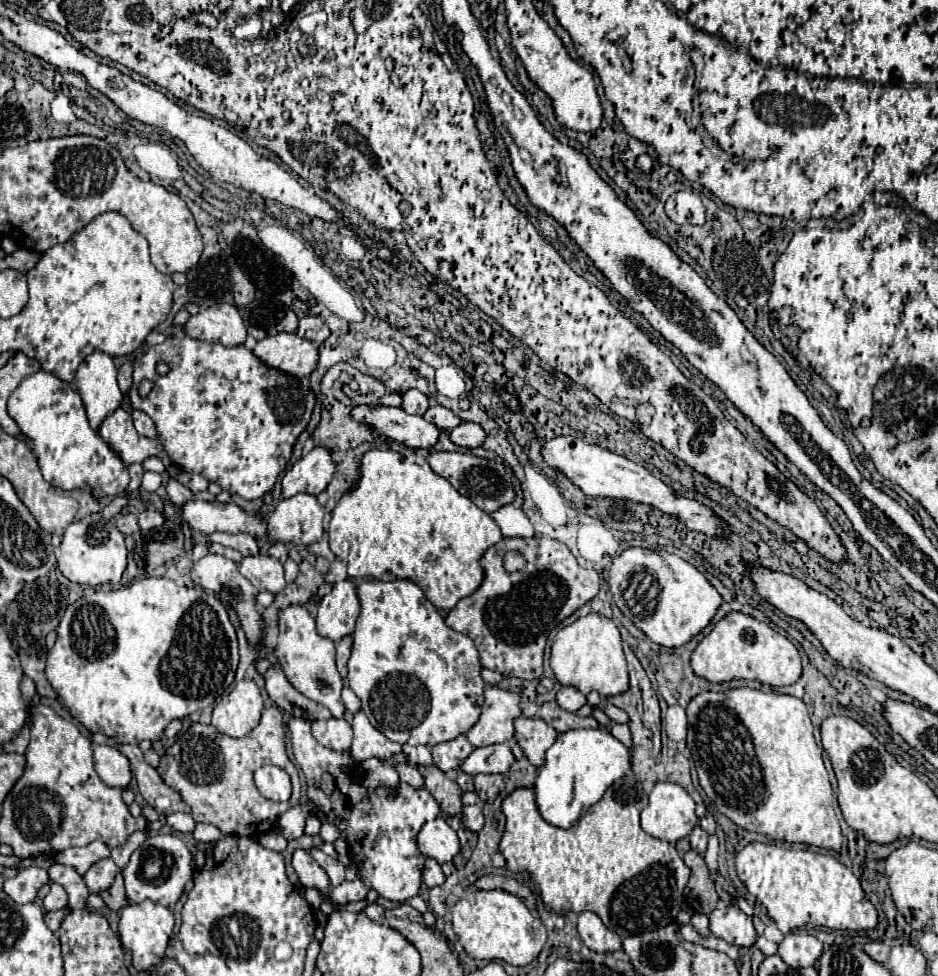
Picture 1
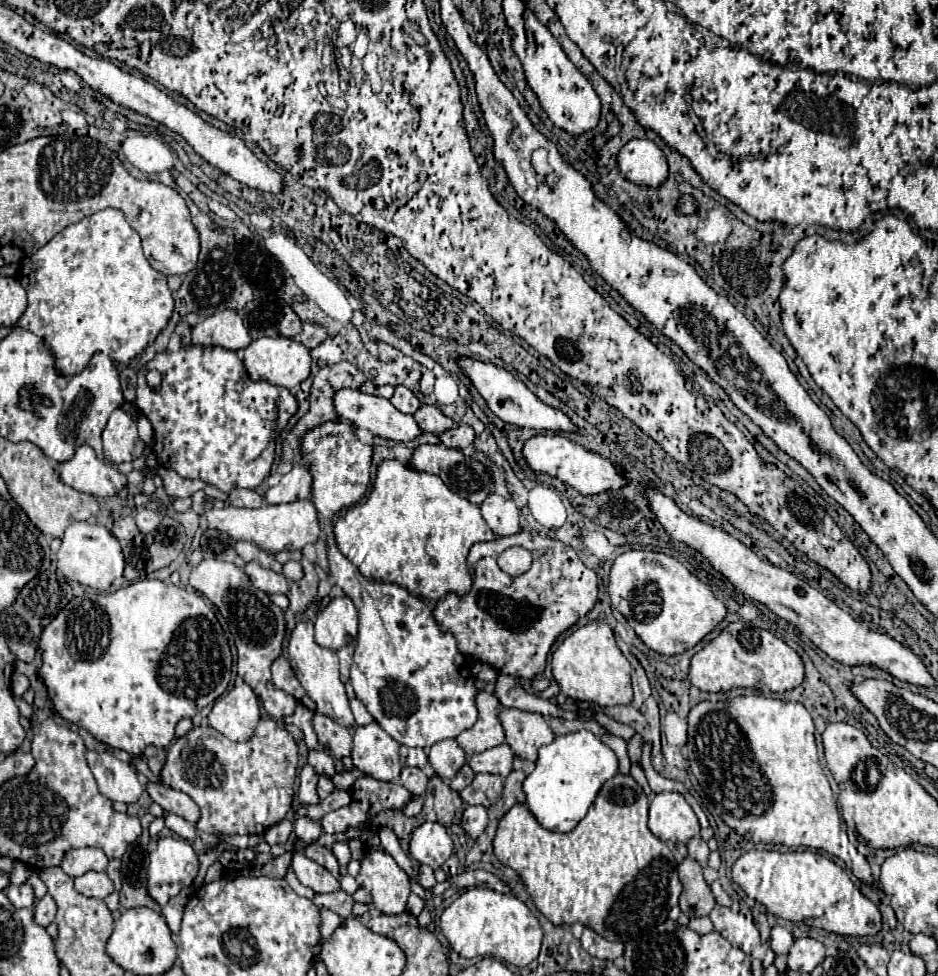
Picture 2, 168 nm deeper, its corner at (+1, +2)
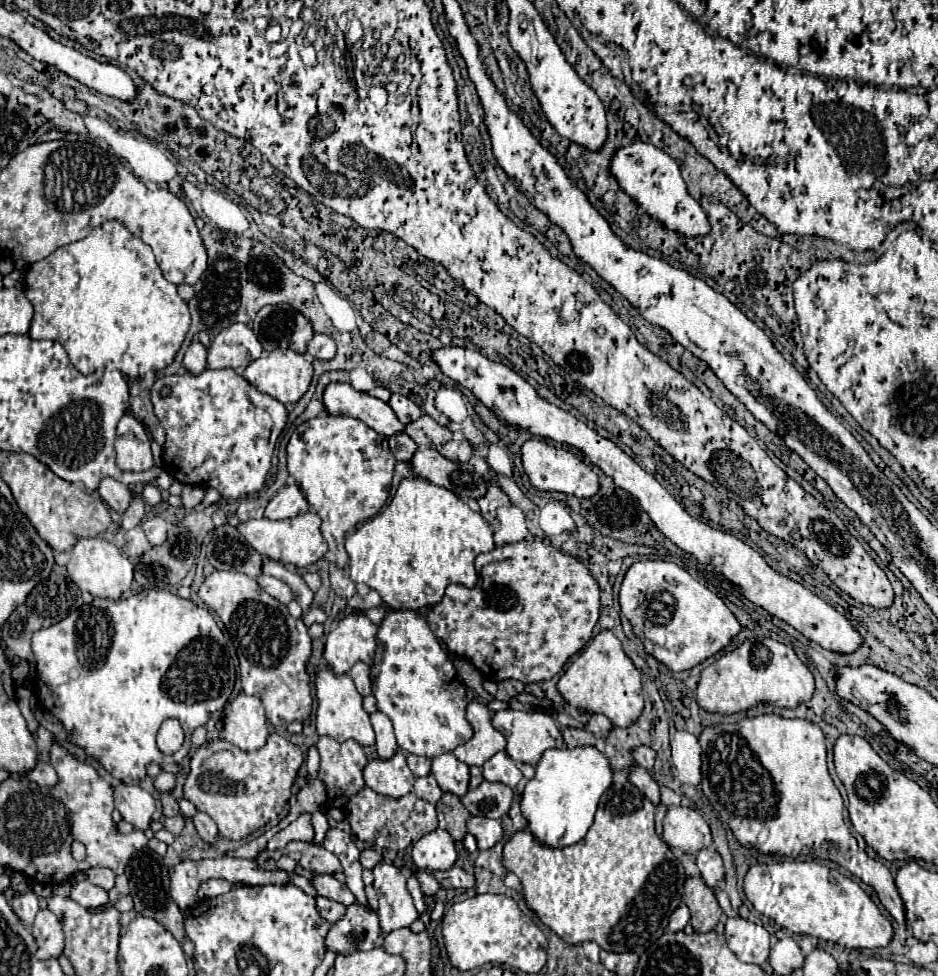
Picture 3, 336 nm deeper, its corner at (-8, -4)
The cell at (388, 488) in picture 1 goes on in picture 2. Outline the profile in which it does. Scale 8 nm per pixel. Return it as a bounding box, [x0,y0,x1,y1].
[334,460,496,600]

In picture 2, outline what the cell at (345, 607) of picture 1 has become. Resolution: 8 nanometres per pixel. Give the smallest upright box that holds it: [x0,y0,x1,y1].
[315,598,358,650]

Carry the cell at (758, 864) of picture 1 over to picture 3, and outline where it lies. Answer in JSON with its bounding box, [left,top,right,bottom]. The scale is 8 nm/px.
[743,860,893,948]

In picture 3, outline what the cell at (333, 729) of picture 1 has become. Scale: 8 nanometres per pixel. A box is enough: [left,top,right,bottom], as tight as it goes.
[317,736,367,808]

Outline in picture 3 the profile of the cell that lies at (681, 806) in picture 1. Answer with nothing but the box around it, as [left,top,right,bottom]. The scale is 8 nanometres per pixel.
[663,806,711,854]

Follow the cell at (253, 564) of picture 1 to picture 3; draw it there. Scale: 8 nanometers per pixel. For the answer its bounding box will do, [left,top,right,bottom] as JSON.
[257,574,293,604]

